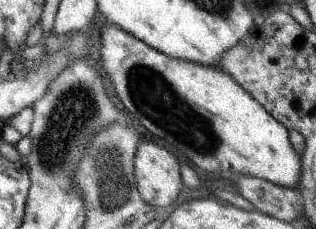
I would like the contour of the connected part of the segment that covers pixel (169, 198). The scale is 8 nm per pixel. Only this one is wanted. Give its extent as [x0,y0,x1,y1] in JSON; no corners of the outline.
[133,139,183,208]

